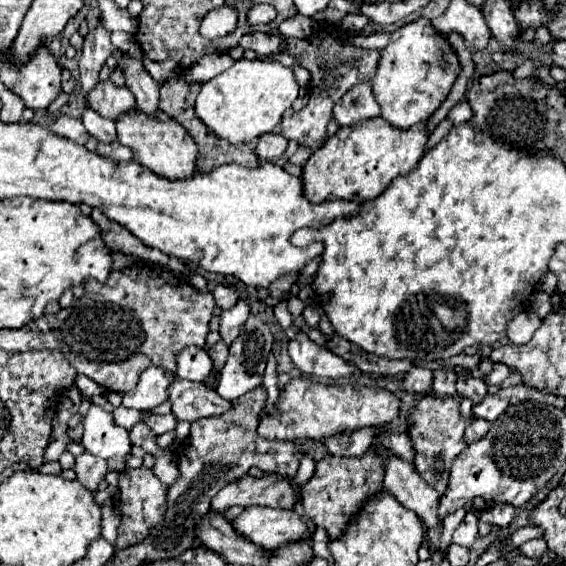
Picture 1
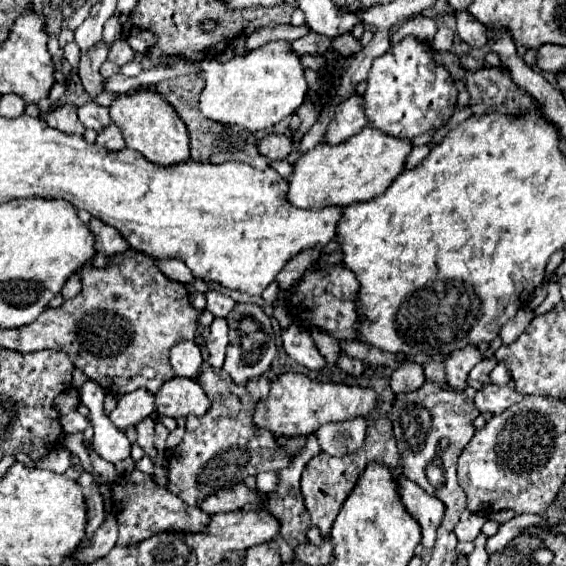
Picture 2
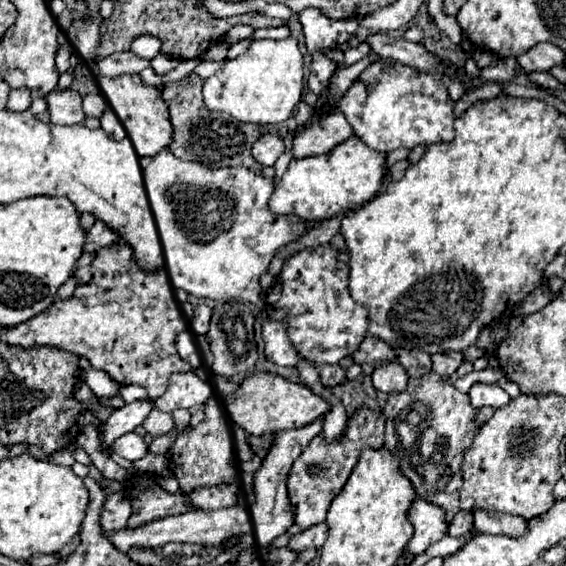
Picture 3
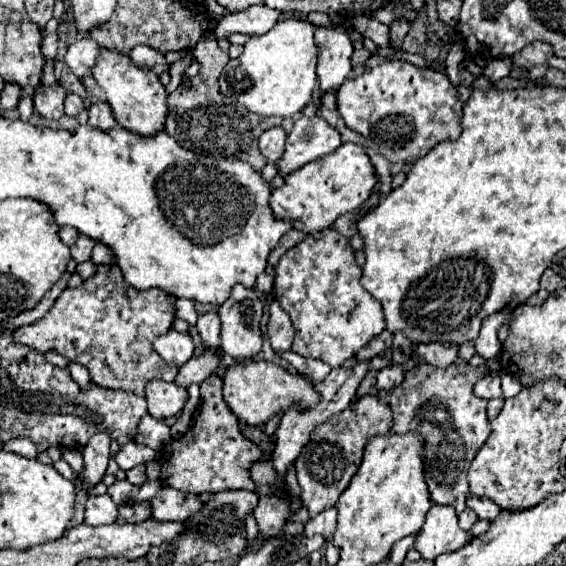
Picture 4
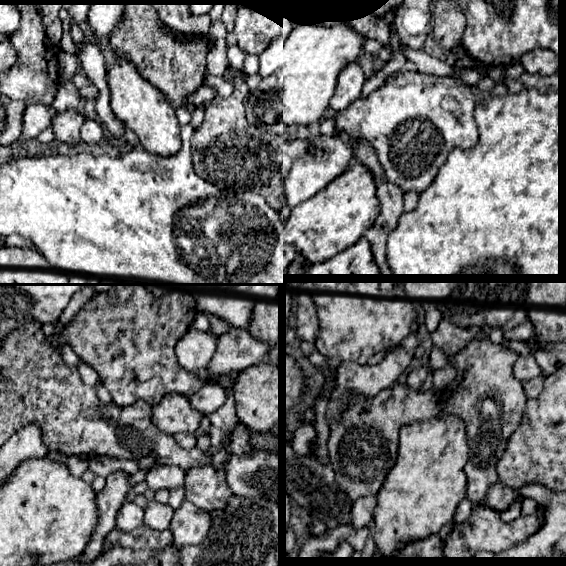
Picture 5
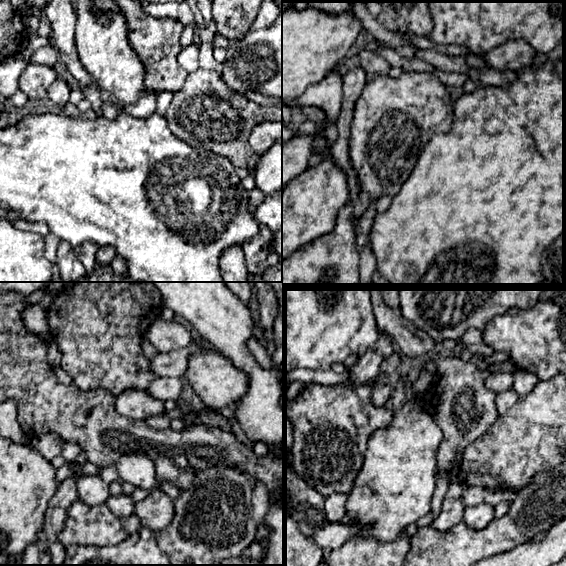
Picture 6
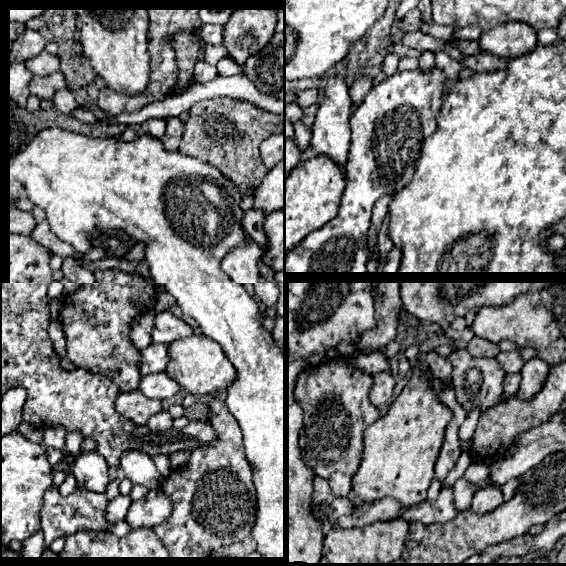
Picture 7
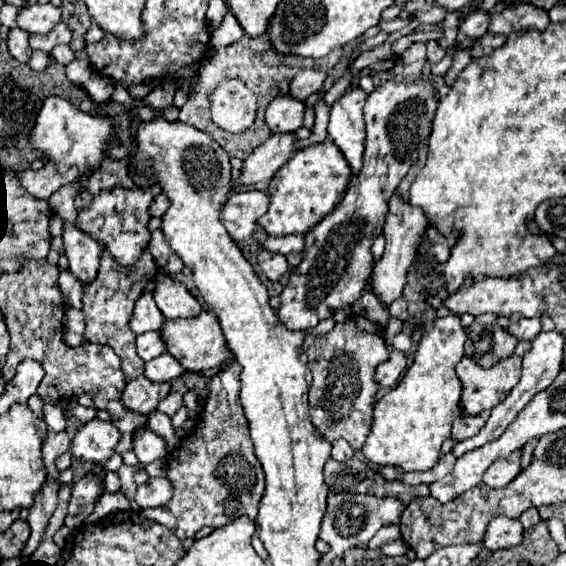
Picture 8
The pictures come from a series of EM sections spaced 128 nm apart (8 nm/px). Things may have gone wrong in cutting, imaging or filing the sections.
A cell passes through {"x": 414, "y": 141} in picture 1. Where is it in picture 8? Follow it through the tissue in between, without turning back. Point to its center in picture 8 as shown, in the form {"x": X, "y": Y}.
{"x": 305, "y": 190}

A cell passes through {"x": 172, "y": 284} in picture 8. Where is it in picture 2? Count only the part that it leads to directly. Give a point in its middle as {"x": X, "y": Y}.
{"x": 186, "y": 358}

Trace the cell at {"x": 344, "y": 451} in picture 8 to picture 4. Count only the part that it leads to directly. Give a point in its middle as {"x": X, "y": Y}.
{"x": 325, "y": 525}

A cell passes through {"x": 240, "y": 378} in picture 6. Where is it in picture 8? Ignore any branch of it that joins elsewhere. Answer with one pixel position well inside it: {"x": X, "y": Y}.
{"x": 198, "y": 344}

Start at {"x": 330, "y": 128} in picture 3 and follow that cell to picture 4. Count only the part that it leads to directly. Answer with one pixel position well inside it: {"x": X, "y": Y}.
{"x": 312, "y": 139}

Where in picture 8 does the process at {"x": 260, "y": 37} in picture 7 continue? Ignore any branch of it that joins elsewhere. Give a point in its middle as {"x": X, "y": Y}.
{"x": 253, "y": 2}

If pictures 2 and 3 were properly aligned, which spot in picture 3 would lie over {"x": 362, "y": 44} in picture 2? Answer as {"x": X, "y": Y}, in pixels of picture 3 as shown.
{"x": 355, "y": 47}

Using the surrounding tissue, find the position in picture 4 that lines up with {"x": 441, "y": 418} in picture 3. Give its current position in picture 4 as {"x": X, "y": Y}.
{"x": 446, "y": 416}

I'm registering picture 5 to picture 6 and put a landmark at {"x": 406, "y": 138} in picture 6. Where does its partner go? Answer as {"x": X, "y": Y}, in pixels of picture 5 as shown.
{"x": 428, "y": 146}

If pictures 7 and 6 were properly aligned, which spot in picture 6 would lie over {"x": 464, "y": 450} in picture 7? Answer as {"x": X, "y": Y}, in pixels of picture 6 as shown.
{"x": 461, "y": 460}

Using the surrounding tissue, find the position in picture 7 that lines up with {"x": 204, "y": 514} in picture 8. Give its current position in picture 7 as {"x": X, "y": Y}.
{"x": 193, "y": 536}

